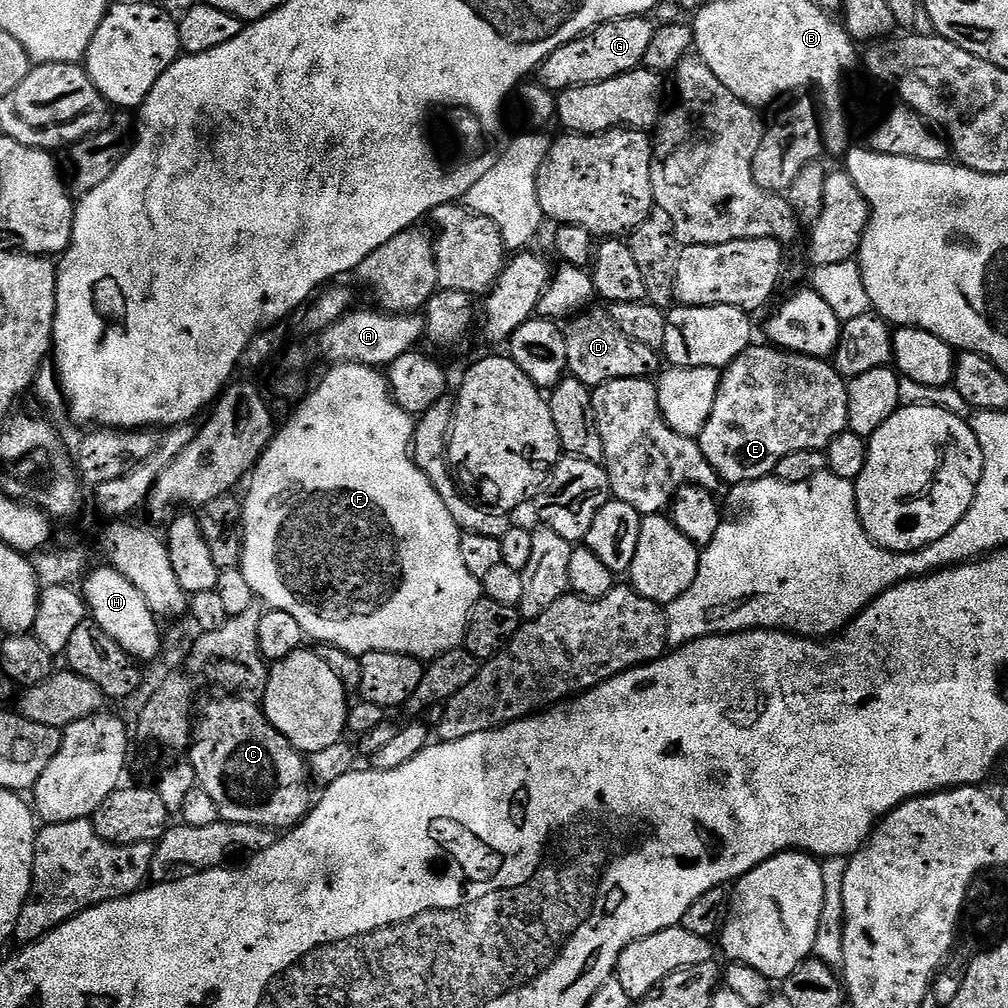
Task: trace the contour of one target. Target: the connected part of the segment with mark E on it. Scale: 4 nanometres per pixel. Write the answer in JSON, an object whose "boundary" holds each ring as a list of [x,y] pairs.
{"boundary":[[[750,346],[723,369],[709,420],[698,435],[706,462],[728,486],[773,475],[787,455],[827,449],[828,443],[848,426],[848,385],[827,359],[797,356],[775,346],[756,347]]]}

